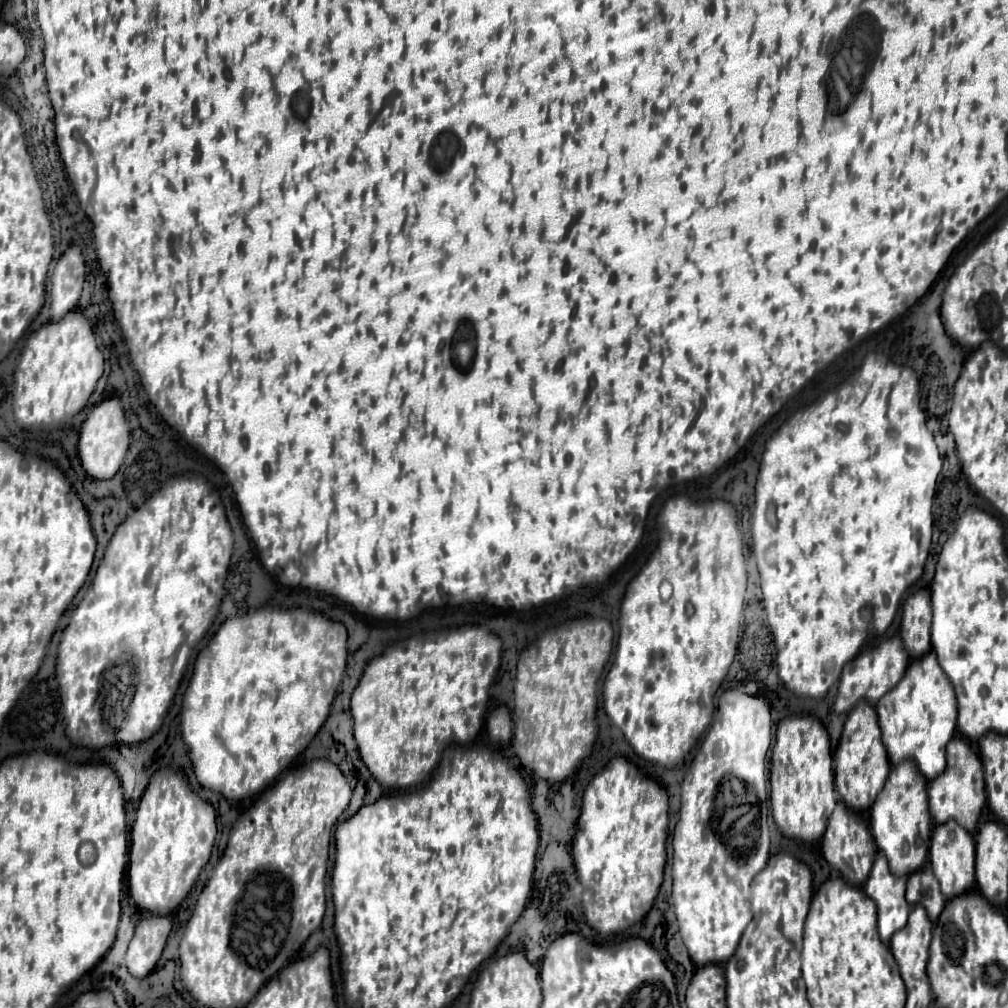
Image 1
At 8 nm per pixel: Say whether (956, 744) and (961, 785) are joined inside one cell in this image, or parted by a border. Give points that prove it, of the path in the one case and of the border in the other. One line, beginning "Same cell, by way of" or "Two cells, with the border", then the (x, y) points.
Same cell, by way of (967, 779)

